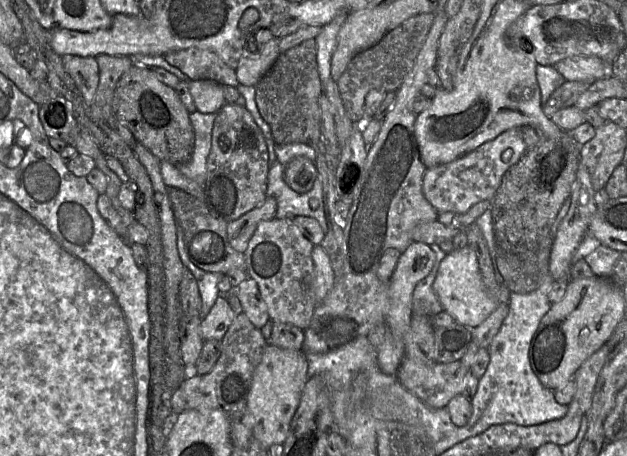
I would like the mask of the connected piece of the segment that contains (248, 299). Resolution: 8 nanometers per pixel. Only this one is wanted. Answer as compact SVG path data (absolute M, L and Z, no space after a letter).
M248 277L237 288L237 296L241 302L242 312L257 328L262 327L270 320L269 312L263 300L257 282Z

